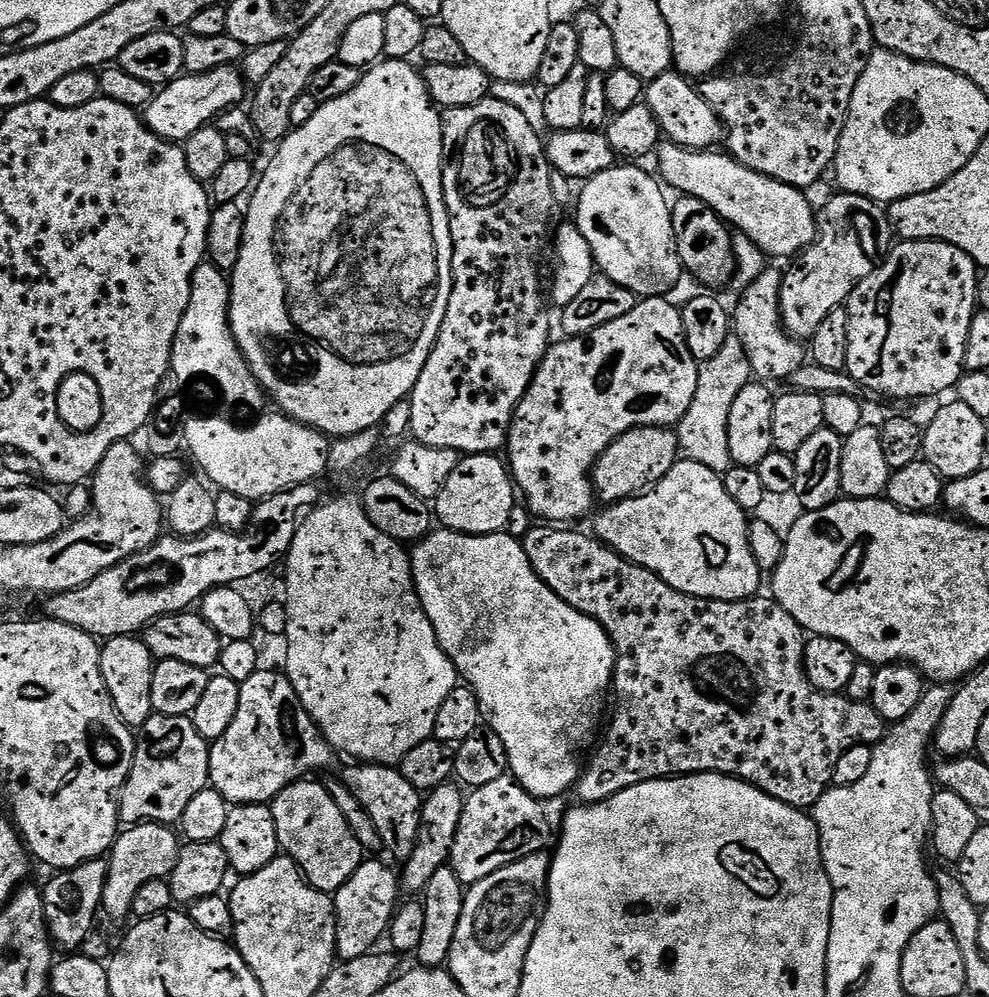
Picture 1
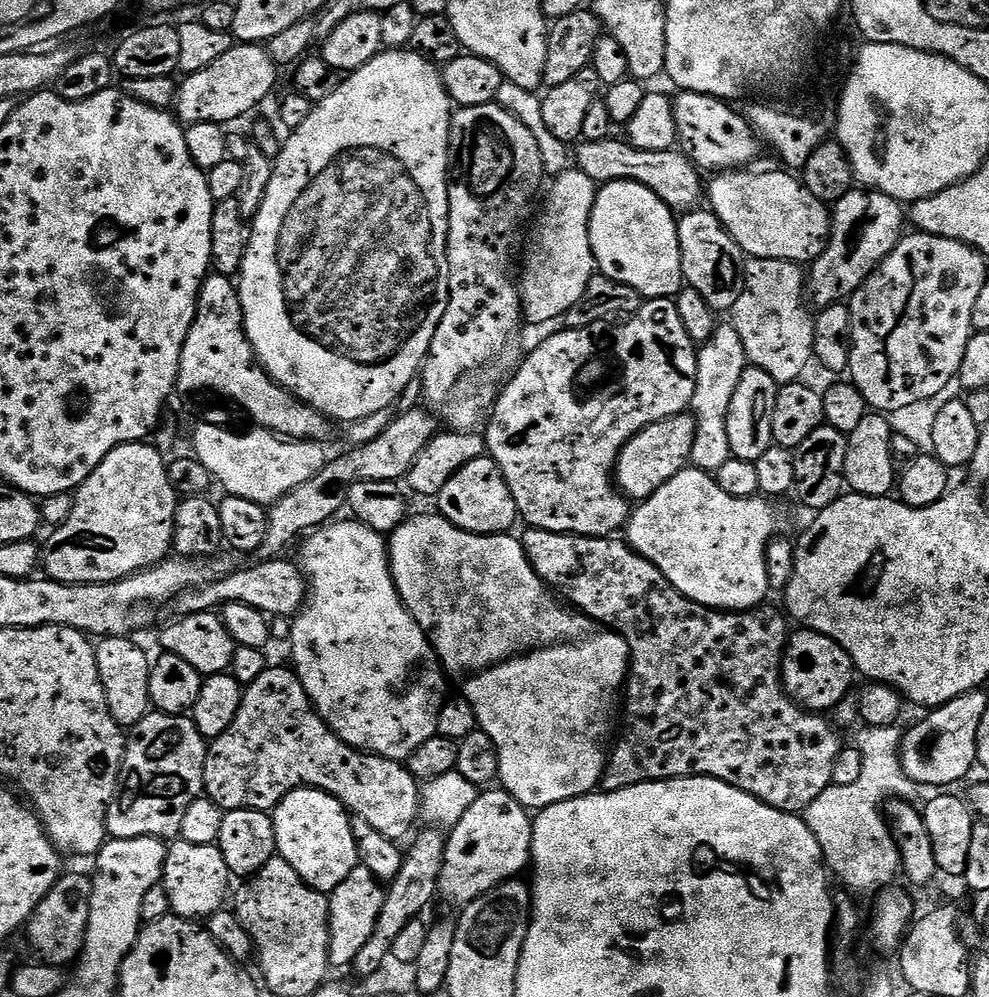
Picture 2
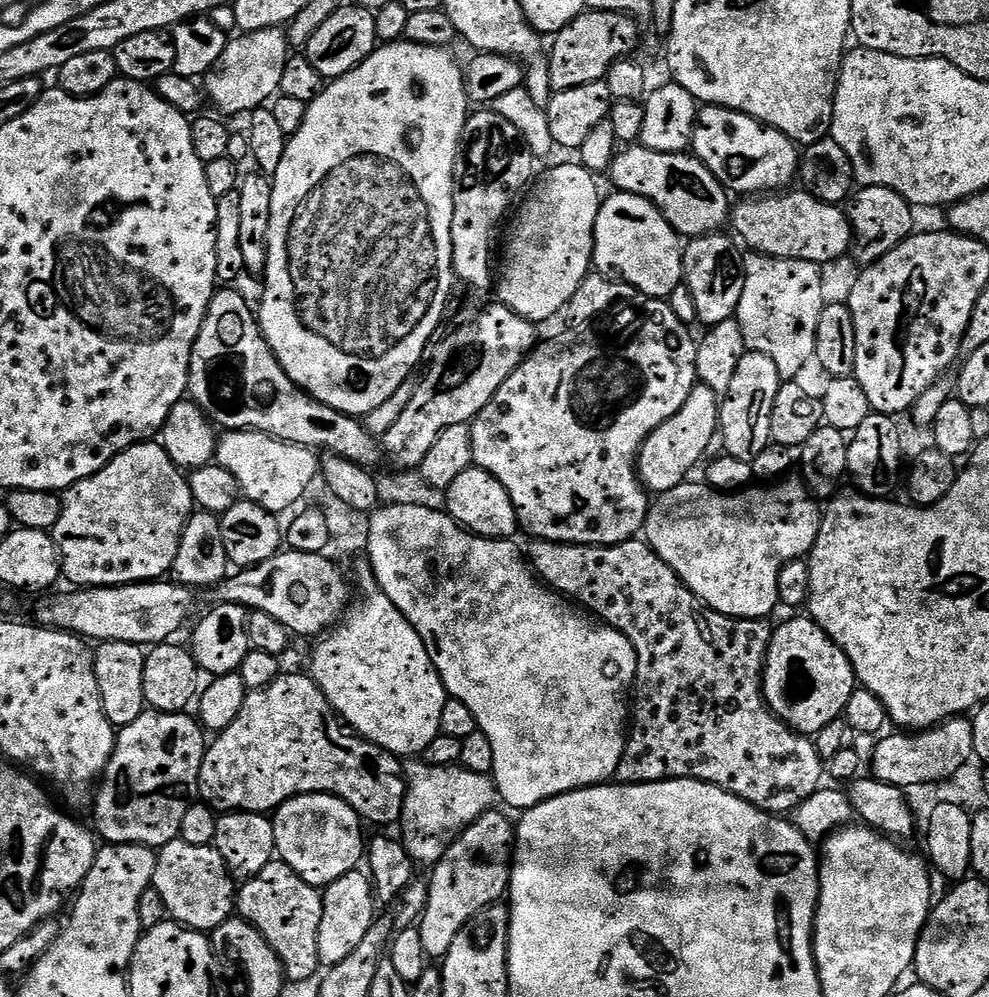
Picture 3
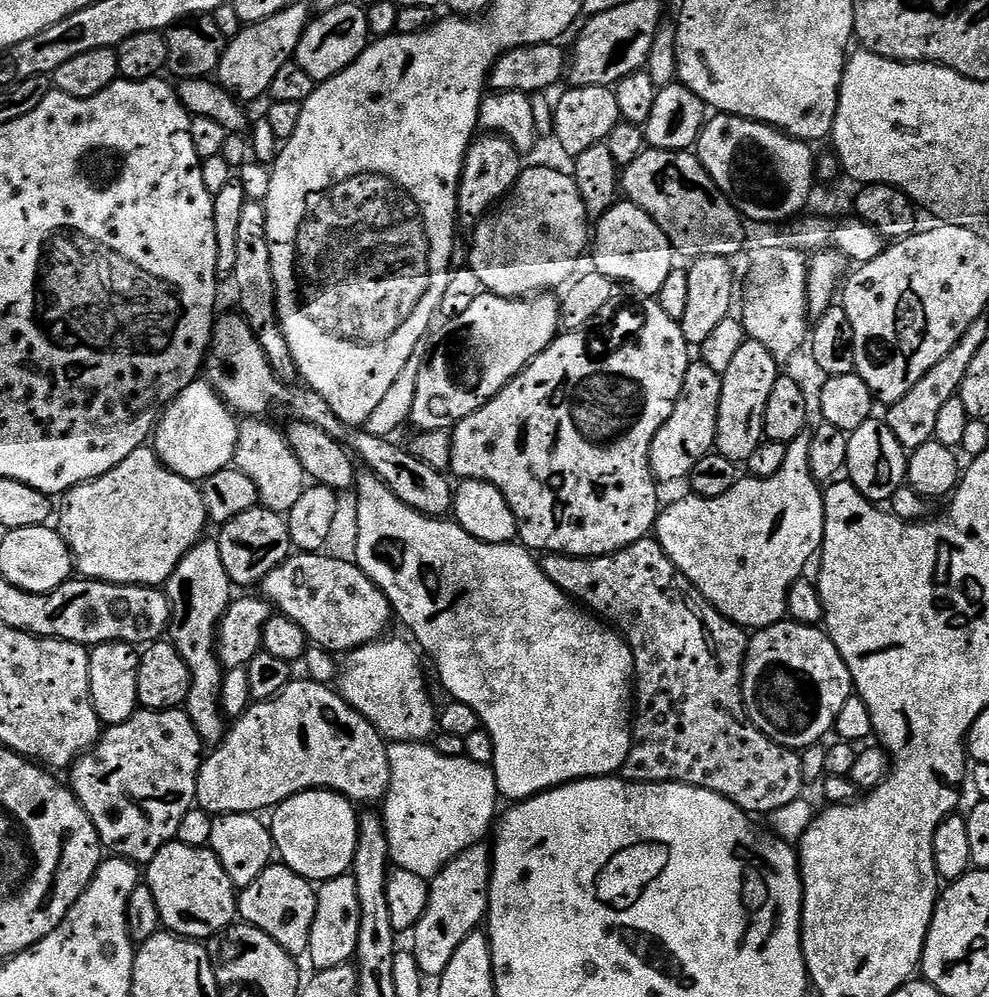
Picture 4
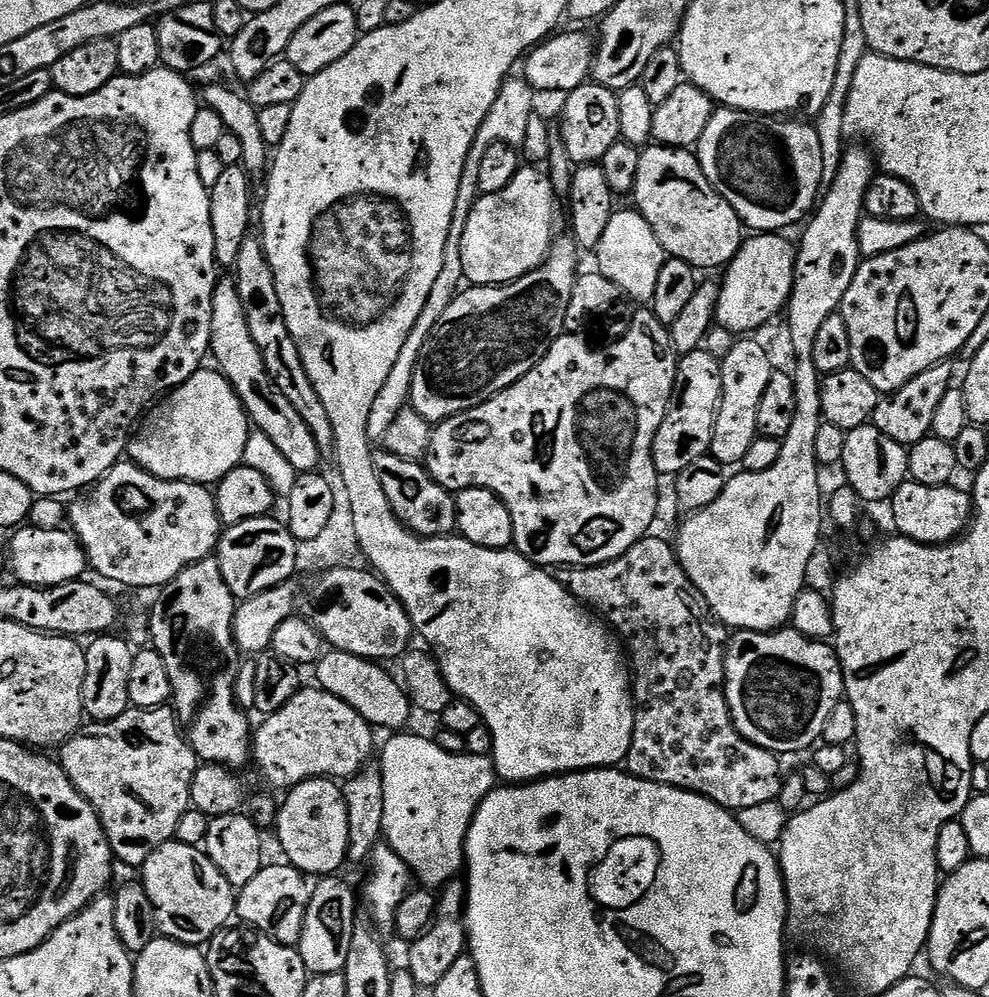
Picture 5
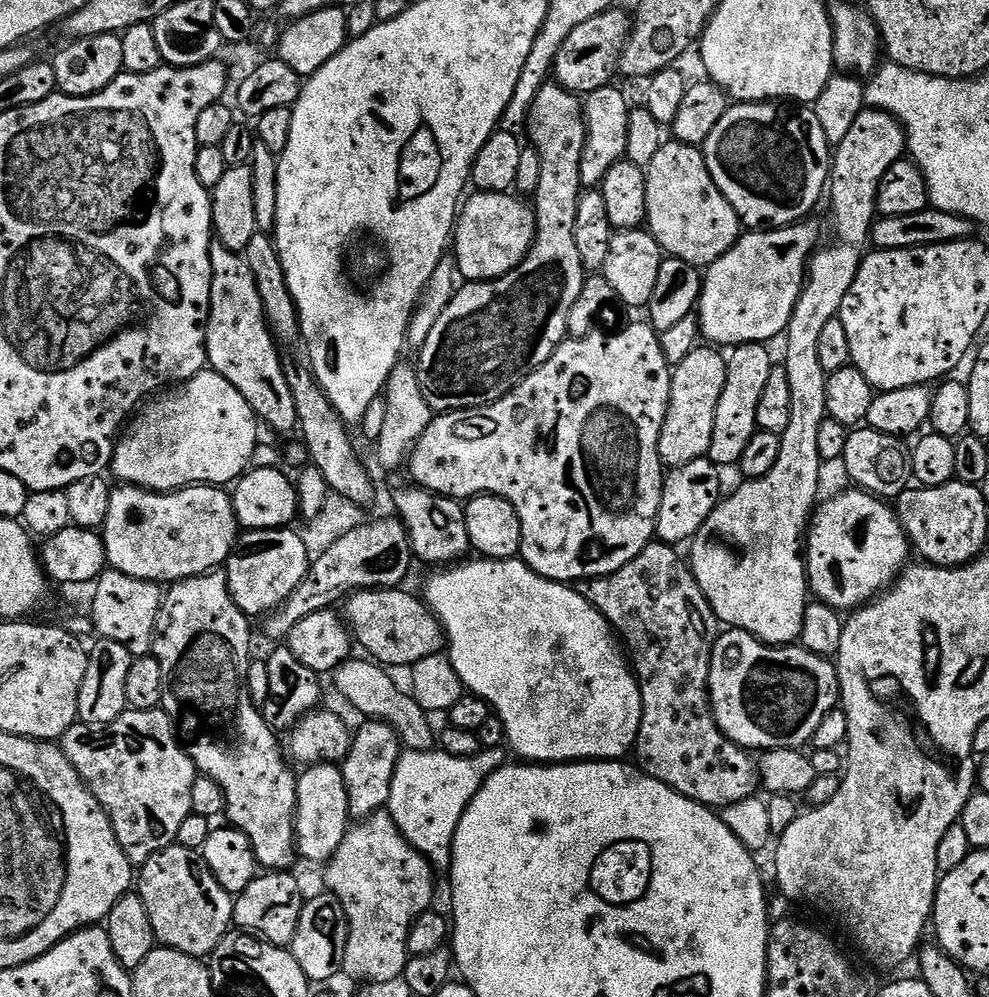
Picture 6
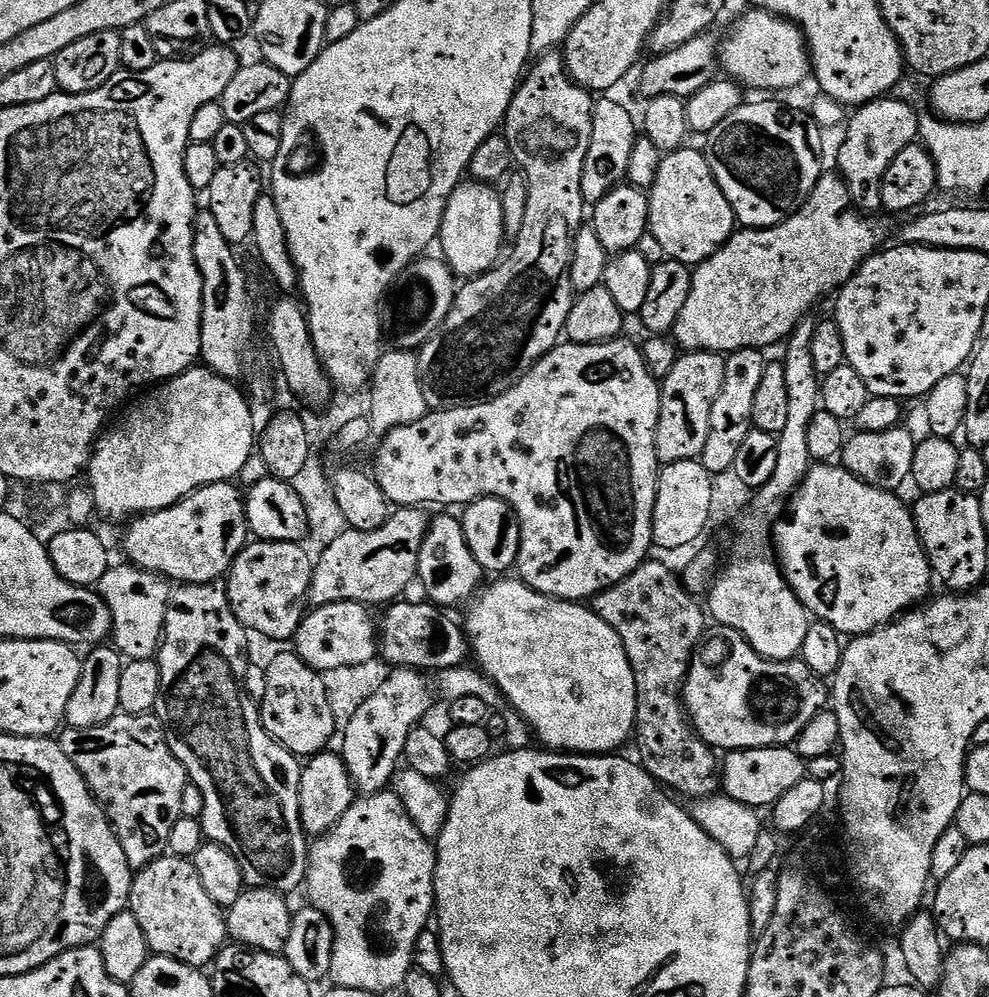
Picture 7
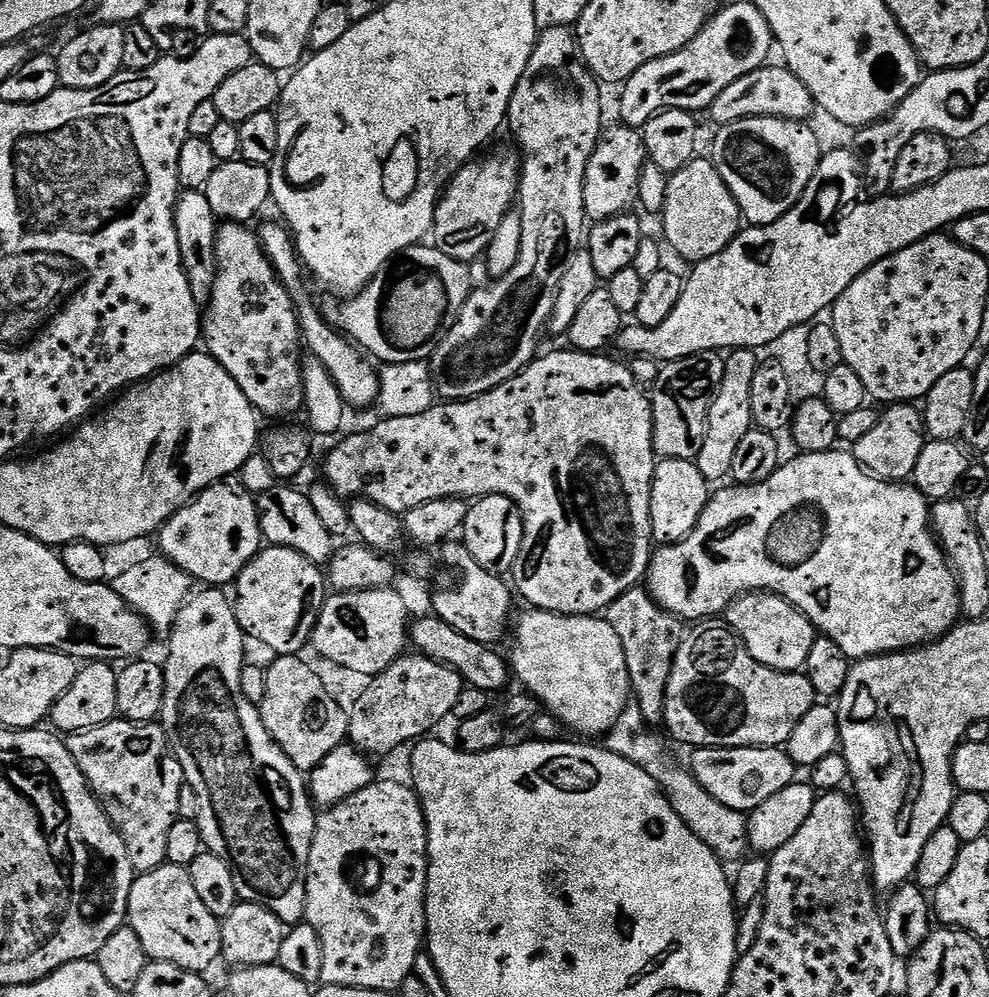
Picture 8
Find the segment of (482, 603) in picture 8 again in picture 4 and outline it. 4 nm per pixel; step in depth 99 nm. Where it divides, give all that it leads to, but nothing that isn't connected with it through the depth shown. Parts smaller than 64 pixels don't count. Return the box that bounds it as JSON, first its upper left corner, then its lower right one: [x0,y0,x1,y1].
[202,310,454,518]

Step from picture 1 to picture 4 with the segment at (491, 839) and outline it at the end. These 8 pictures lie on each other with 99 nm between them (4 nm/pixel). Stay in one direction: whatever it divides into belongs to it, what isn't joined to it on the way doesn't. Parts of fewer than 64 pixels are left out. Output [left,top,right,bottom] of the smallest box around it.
[410,842,492,978]

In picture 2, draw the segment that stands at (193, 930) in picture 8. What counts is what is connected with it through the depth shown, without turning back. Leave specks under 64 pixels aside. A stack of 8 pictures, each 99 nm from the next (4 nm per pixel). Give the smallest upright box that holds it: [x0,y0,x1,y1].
[162,838,230,921]

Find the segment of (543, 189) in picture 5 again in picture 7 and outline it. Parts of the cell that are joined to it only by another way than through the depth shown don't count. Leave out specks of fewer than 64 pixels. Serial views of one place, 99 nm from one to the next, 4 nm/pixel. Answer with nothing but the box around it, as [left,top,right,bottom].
[438,182,506,278]

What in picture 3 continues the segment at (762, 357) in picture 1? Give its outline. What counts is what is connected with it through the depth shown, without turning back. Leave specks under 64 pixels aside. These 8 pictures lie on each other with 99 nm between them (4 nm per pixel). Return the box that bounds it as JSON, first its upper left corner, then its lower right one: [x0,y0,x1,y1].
[734,251,826,382]

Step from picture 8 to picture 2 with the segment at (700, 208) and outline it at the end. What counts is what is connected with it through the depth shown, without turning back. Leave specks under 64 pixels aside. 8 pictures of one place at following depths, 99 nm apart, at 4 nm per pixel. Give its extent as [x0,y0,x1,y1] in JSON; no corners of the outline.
[574,139,706,210]

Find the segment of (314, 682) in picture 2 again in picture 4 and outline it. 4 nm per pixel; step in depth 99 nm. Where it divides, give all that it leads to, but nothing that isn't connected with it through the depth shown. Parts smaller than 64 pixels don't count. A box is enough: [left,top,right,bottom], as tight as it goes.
[338,639,438,741]

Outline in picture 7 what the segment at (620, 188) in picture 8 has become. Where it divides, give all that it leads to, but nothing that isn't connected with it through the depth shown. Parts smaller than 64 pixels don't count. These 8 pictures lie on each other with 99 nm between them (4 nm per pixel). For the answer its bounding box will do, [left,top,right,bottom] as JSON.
[582,98,638,206]

